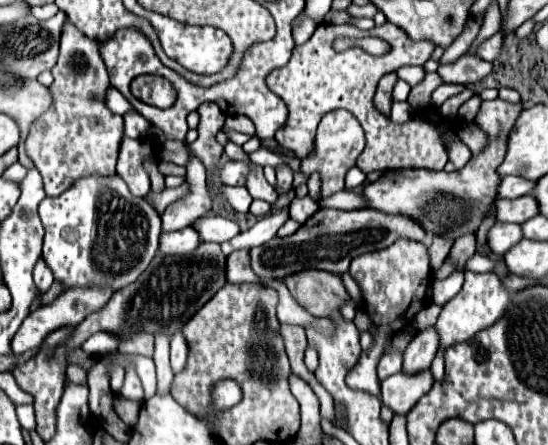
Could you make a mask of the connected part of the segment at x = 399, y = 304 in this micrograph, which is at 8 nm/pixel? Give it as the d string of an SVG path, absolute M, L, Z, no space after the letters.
M401 239L401 243L393 243L393 247L365 253L357 259L353 259L349 273L359 283L367 313L371 317L371 335L375 339L375 345L371 351L363 351L357 367L347 375L347 385L353 389L365 389L373 395L379 395L379 377L377 377L377 363L383 353L385 341L403 329L425 305L425 293L431 281L429 273L429 255L427 247L423 243L409 243L407 239Z

